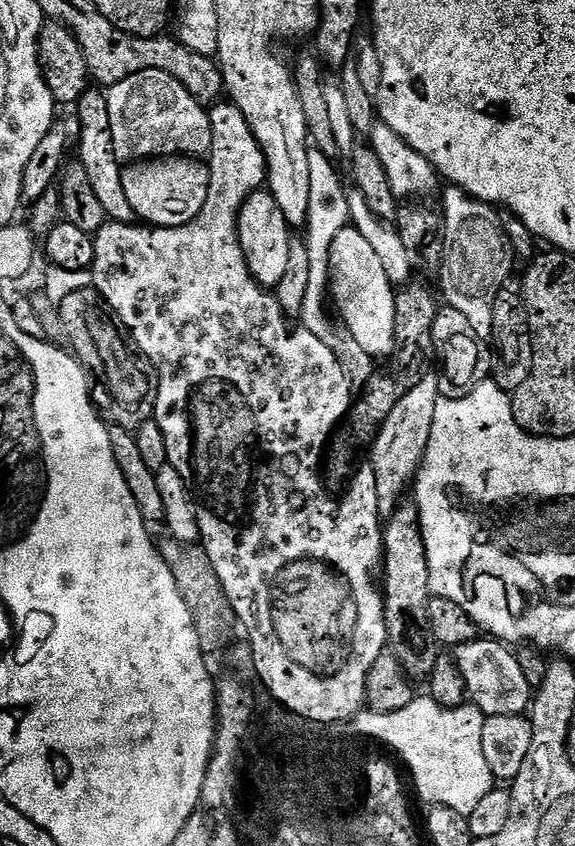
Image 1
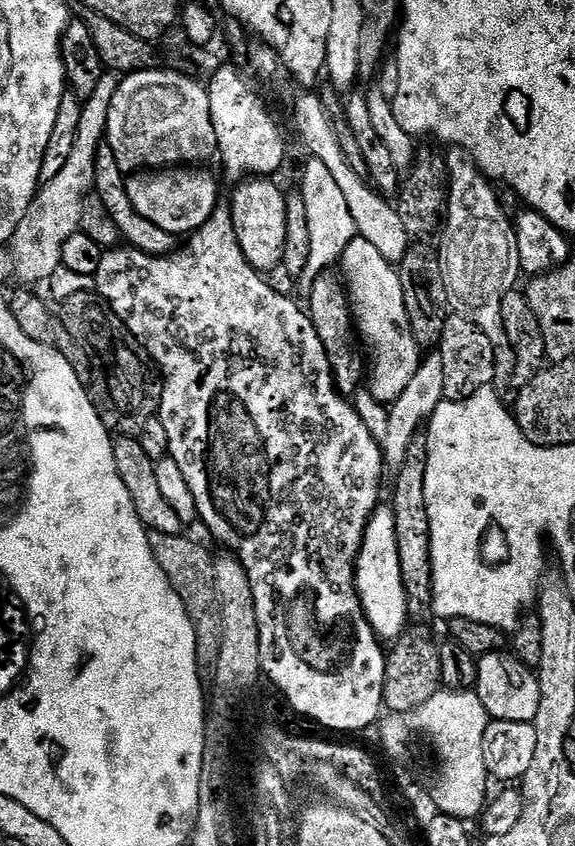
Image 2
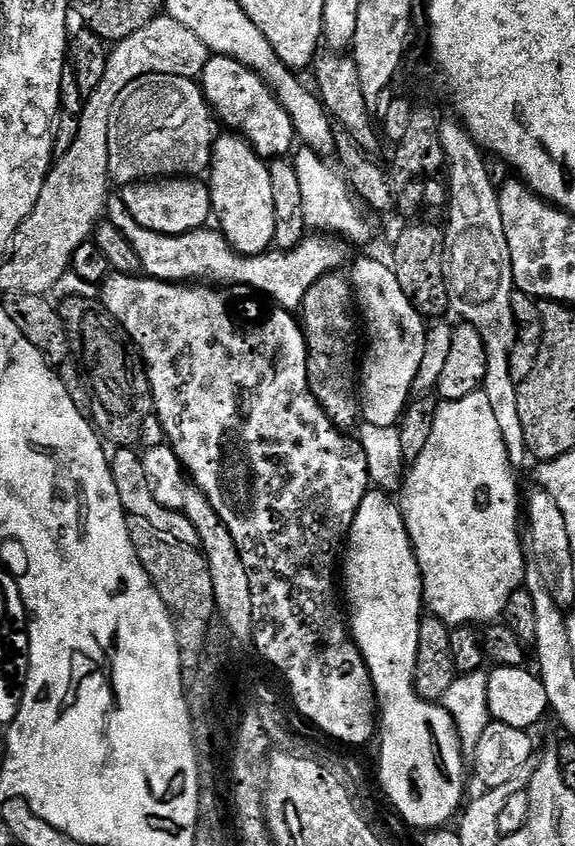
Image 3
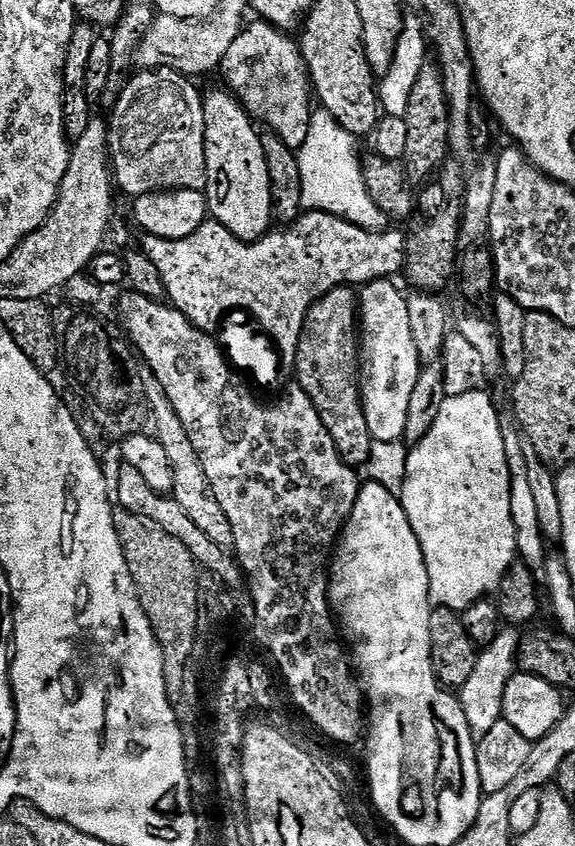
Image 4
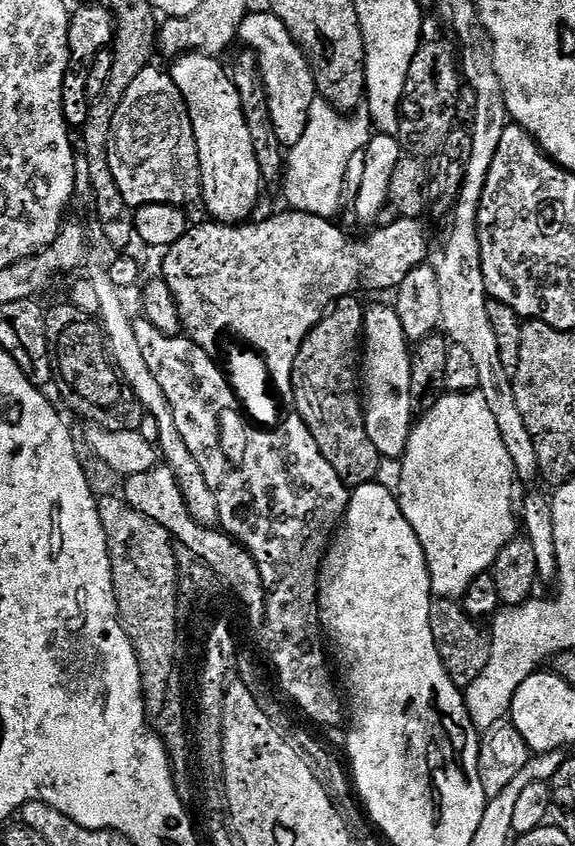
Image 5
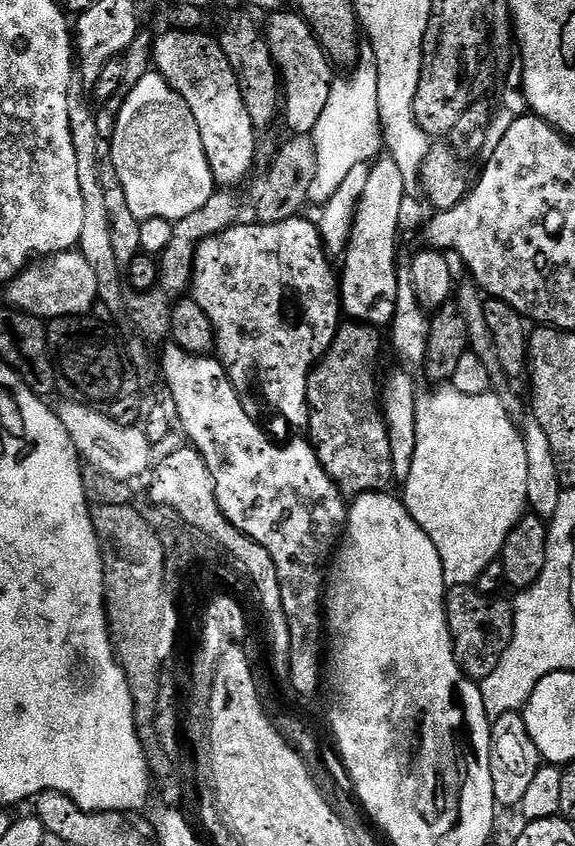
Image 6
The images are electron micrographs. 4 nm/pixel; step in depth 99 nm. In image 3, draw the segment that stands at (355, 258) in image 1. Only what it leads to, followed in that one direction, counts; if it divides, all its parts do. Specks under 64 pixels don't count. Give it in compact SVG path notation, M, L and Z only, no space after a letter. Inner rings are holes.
M360 260L351 265L350 279L354 299L362 313L362 324L368 327L368 344L372 349L362 364L362 379L358 384L358 399L360 402L360 415L364 422L382 428L394 428L399 425L400 417L408 409L413 399L415 379L421 369L422 358L426 353L427 332L425 317L412 305L409 292L398 286L398 278L391 267L388 268L380 260Z

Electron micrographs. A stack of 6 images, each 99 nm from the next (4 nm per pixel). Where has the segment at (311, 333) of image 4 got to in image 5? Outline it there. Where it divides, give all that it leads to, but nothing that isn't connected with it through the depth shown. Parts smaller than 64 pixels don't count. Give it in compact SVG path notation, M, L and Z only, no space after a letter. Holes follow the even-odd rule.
M353 294L344 296L337 304L332 305L328 309L323 319L320 320L318 326L314 328L311 334L305 338L305 345L303 347L303 355L300 356L300 368L303 368L303 389L305 391L304 403L307 411L312 411L311 419L314 421L314 431L323 447L326 449L327 455L332 461L334 470L342 477L345 484L355 486L358 484L371 484L376 480L376 475L379 472L381 462L380 451L378 446L374 446L374 442L370 442L370 434L366 426L366 418L364 417L364 400L362 399L362 341L364 339L364 318L366 315L366 304L359 300L359 295Z

